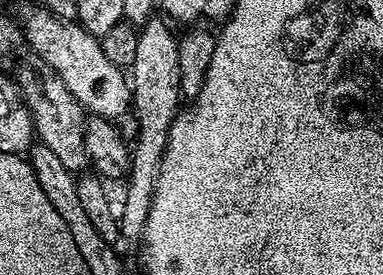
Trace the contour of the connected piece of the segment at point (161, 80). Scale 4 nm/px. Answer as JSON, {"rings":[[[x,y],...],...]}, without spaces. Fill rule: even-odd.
{"rings":[[[153,17],[139,28],[138,53],[134,53],[134,65],[130,68],[131,106],[134,108],[134,115],[136,111],[137,117],[140,118],[140,133],[132,152],[132,170],[127,180],[129,183],[128,192],[124,195],[124,208],[121,206],[118,211],[120,233],[125,240],[139,240],[144,234],[146,217],[152,204],[152,190],[156,188],[168,135],[182,107],[178,35],[177,32],[172,32],[171,26],[173,27],[173,24],[167,18]]]}

